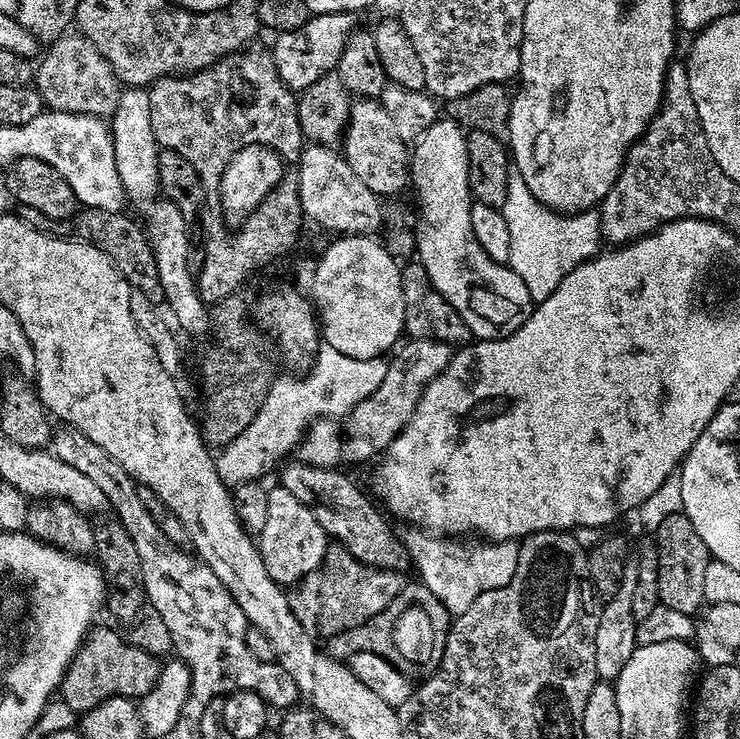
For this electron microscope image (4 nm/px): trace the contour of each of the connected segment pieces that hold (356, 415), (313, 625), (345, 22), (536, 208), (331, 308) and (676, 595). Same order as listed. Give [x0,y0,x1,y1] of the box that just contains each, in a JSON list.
[[347,339,454,460],[288,546,406,638],[270,12,358,94],[502,170,602,302],[311,235,404,358],[654,512,710,616]]

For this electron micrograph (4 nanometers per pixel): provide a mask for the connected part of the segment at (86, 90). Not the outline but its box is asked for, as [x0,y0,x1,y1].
[34,30,122,117]

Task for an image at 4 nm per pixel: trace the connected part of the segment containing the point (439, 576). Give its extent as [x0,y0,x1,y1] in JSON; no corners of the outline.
[402,530,520,614]

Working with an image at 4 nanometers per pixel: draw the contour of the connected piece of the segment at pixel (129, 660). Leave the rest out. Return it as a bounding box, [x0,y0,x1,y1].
[58,627,162,714]

